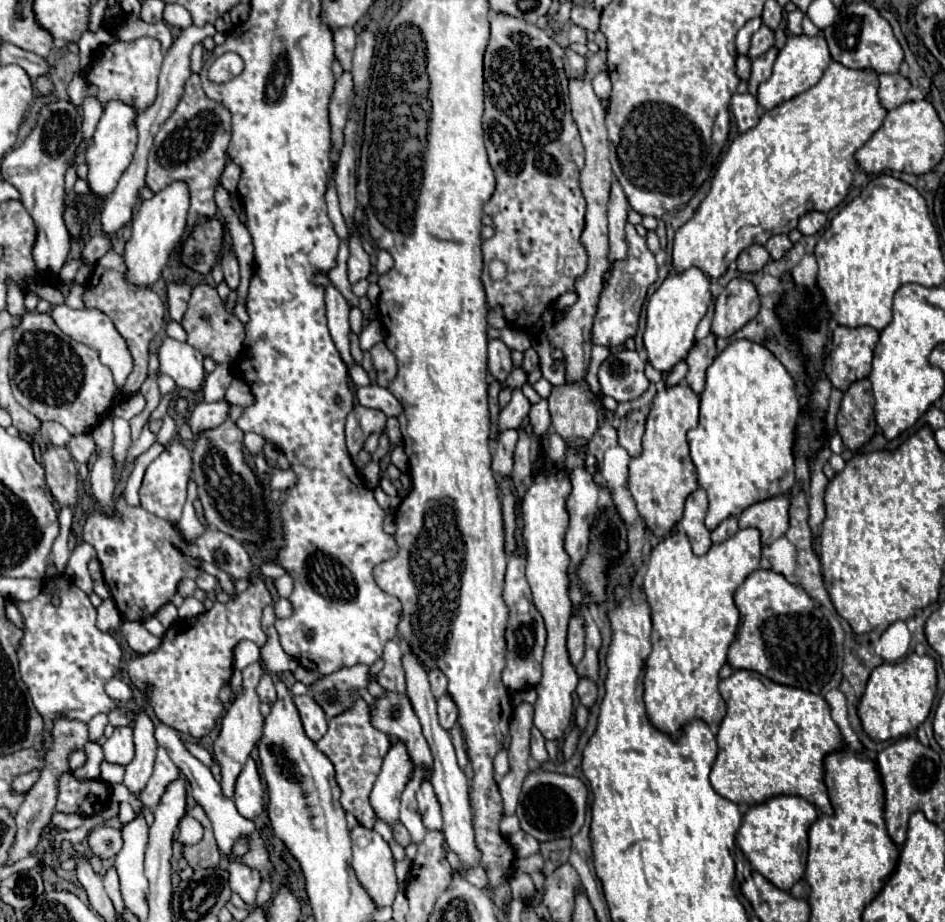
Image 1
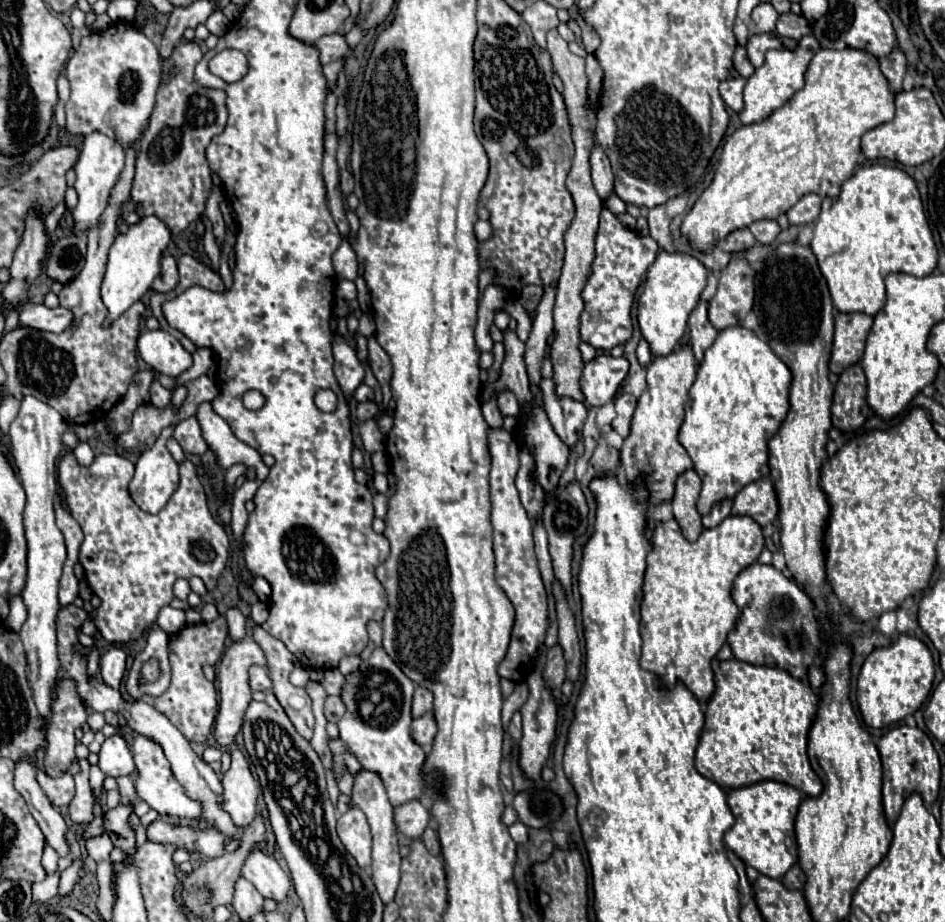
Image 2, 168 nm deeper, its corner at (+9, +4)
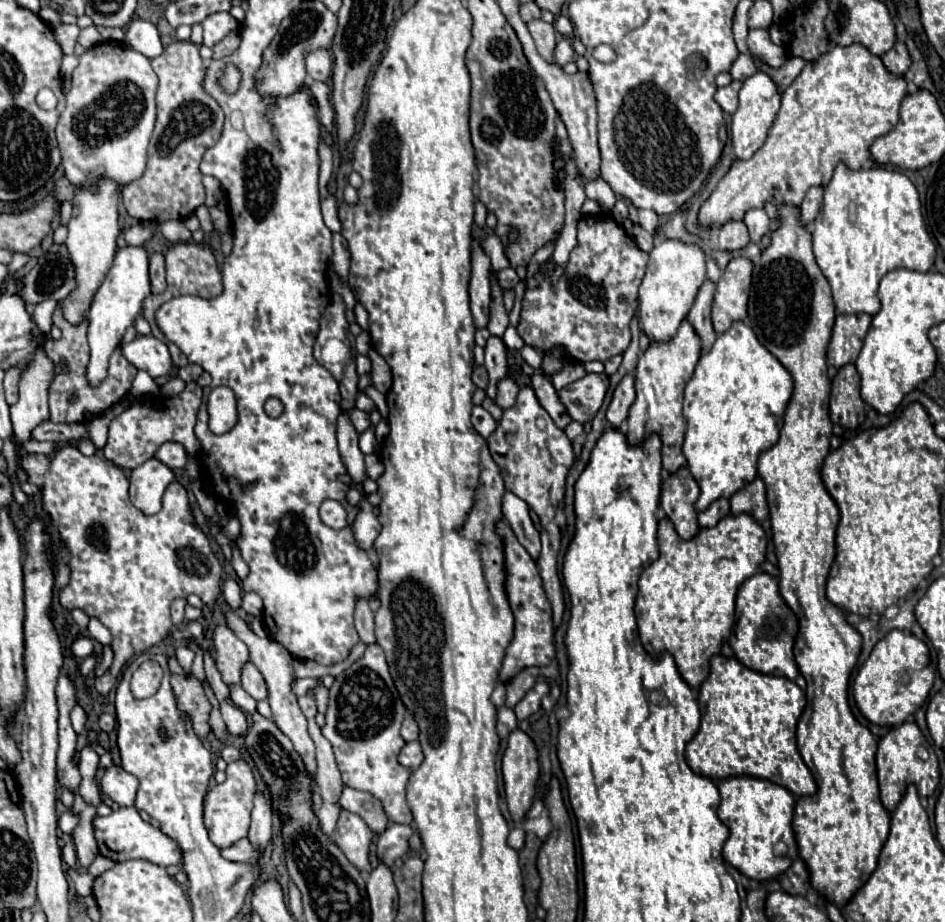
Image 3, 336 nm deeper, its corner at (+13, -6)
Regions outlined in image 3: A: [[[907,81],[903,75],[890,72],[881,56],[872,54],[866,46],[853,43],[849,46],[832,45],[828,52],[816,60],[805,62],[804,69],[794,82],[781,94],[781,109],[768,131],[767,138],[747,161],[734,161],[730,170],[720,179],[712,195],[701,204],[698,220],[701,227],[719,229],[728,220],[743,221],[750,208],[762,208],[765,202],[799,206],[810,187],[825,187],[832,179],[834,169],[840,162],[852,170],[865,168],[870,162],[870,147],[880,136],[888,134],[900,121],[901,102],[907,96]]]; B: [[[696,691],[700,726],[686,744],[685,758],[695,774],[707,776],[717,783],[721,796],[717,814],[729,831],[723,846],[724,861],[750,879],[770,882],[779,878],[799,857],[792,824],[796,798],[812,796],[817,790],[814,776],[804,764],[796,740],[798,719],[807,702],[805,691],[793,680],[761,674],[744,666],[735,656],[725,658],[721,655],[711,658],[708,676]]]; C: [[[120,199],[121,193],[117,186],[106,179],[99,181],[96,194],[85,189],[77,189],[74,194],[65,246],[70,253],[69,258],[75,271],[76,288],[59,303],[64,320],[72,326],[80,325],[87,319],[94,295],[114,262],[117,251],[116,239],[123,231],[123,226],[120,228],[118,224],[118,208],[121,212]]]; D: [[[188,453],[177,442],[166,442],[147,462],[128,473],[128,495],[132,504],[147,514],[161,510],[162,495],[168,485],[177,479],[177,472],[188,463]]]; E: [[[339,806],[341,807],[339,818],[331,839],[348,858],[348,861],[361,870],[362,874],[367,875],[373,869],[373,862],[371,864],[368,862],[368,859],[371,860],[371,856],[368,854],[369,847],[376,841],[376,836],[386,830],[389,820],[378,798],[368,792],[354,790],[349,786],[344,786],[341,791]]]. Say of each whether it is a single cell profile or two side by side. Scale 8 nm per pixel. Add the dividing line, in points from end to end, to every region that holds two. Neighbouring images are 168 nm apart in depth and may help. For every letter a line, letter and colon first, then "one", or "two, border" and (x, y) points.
A: one
B: two, border (716, 782), (731, 775), (762, 777), (783, 785), (795, 798)
C: one
D: two, border (153, 457), (159, 459), (175, 471)
E: two, border (341, 809), (348, 809), (357, 813), (376, 835)

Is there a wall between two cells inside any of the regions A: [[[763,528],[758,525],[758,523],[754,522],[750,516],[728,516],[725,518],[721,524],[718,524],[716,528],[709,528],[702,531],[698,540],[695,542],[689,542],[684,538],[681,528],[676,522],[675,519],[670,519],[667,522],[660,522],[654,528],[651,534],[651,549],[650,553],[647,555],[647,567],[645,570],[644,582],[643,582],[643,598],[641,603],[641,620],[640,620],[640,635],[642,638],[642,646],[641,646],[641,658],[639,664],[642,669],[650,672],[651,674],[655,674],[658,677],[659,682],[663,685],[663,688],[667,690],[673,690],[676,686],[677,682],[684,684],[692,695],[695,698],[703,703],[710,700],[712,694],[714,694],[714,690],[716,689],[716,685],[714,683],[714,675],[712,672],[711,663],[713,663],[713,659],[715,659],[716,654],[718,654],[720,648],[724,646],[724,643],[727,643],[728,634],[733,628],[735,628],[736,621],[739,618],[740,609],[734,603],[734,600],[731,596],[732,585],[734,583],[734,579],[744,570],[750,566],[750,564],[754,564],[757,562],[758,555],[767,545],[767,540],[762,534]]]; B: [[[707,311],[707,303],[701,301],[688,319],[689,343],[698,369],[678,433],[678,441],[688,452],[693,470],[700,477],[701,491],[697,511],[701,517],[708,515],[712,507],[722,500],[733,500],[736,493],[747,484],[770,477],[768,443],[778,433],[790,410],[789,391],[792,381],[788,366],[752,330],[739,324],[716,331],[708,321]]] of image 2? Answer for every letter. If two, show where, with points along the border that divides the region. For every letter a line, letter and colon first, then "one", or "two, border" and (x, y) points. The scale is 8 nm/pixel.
A: one
B: two, border (719, 331), (703, 352), (702, 361), (698, 367)

